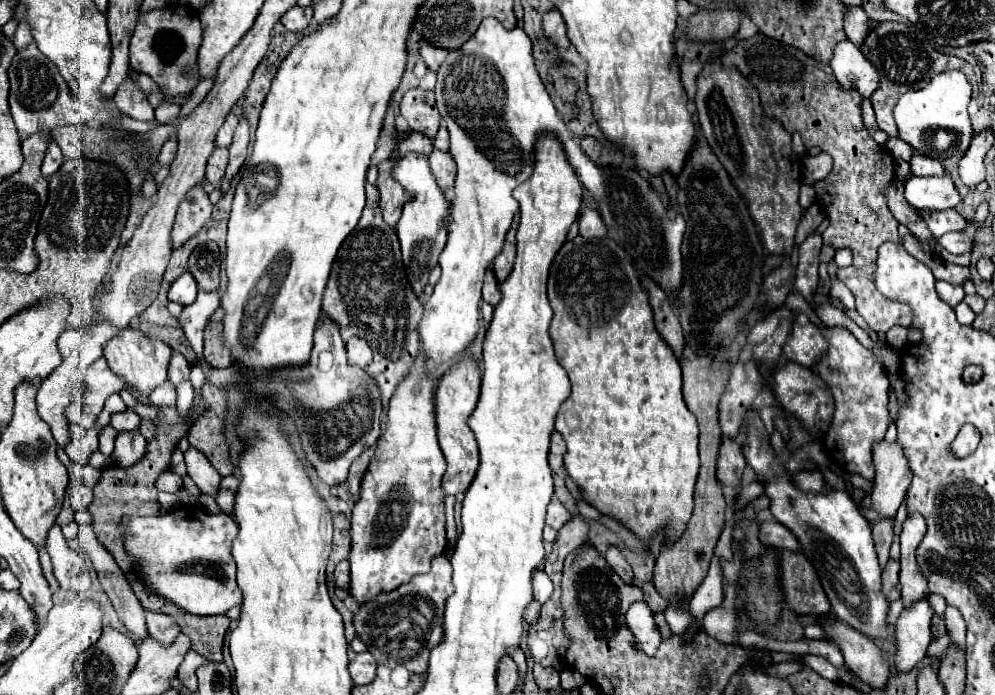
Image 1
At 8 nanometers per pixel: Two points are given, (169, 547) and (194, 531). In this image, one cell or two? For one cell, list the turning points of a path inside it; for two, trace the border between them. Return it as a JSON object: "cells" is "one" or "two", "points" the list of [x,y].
{"cells":"one","points":[[179,539]]}

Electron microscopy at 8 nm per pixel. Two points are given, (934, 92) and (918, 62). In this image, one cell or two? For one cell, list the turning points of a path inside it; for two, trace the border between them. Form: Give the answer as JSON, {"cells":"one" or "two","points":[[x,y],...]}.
{"cells":"two","points":[[899,137],[893,111],[900,96],[912,90],[924,89],[935,75],[954,70],[963,72],[971,84]]}

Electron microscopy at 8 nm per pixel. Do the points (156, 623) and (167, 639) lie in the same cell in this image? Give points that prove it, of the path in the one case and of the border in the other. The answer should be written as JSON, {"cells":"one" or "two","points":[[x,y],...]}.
{"cells":"one","points":[[156,632]]}

